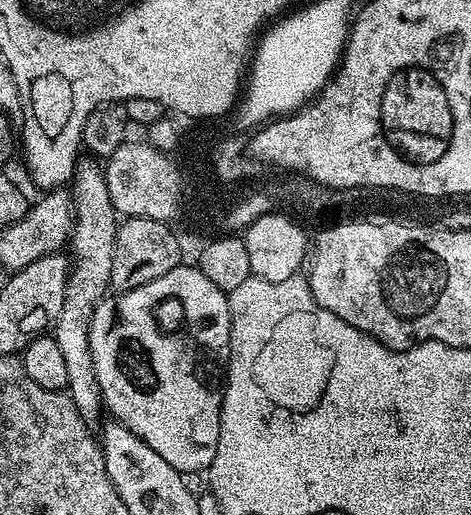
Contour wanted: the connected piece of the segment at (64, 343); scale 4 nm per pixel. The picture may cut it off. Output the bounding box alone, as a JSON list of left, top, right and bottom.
[53,159,120,426]

